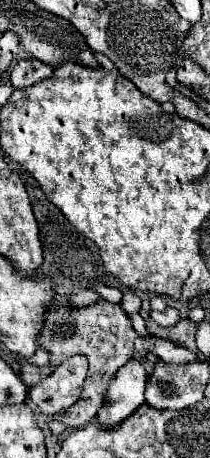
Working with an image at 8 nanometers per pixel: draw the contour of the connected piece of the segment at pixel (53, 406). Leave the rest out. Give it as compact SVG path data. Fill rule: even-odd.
M84 355L70 357L56 367L52 375L44 377L36 387L32 387L28 395L44 415L52 417L80 399L80 387L84 385L86 371L88 359L84 359Z

